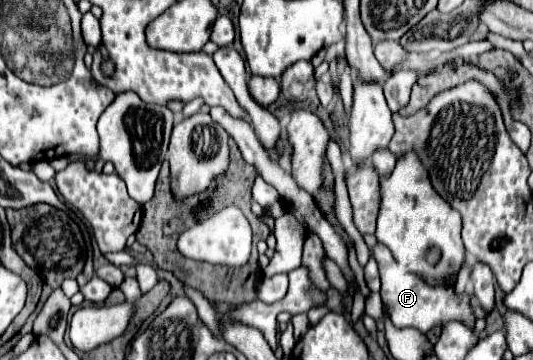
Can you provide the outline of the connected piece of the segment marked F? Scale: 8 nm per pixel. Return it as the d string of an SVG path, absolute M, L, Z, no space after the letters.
M378 244L372 250L372 256L378 260L378 268L380 268L380 278L382 278L382 302L386 308L386 314L390 318L390 322L396 328L416 328L420 332L430 332L434 326L446 326L448 322L456 320L456 322L464 322L464 326L468 326L470 330L474 330L474 310L472 310L472 300L474 296L470 292L456 292L456 278L452 278L448 284L428 284L424 282L418 274L410 274L410 272L402 272L398 268L398 262L392 258L392 252Z

